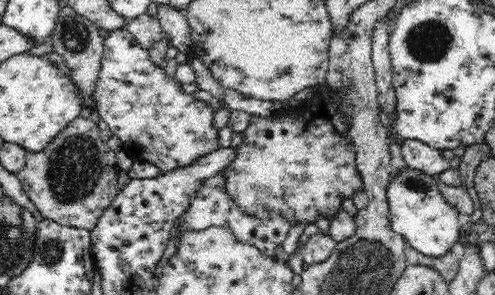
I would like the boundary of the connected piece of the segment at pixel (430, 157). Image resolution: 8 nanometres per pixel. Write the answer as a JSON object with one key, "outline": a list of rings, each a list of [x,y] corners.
{"outline":[[[405,139],[400,144],[402,156],[409,168],[421,170],[429,175],[441,174],[451,167],[450,161],[442,156],[442,152],[423,142]]]}

